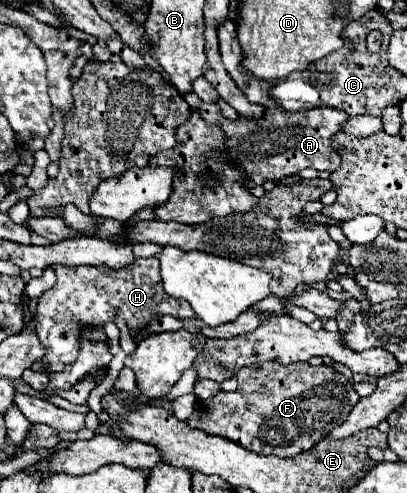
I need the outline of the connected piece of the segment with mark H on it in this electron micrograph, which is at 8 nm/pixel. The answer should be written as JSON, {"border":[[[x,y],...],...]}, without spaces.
{"border":[[[156,257],[136,259],[132,267],[124,267],[120,271],[110,267],[92,267],[92,265],[78,265],[78,267],[64,267],[56,265],[56,285],[46,291],[38,299],[38,307],[34,313],[36,335],[46,347],[44,357],[32,365],[32,371],[48,365],[50,373],[64,369],[64,365],[72,363],[80,349],[80,327],[88,323],[88,327],[104,327],[106,321],[112,321],[114,315],[120,315],[130,333],[140,333],[156,315],[172,315],[176,319],[192,319],[196,317],[192,307],[182,299],[172,299],[160,279],[160,263]]]}

